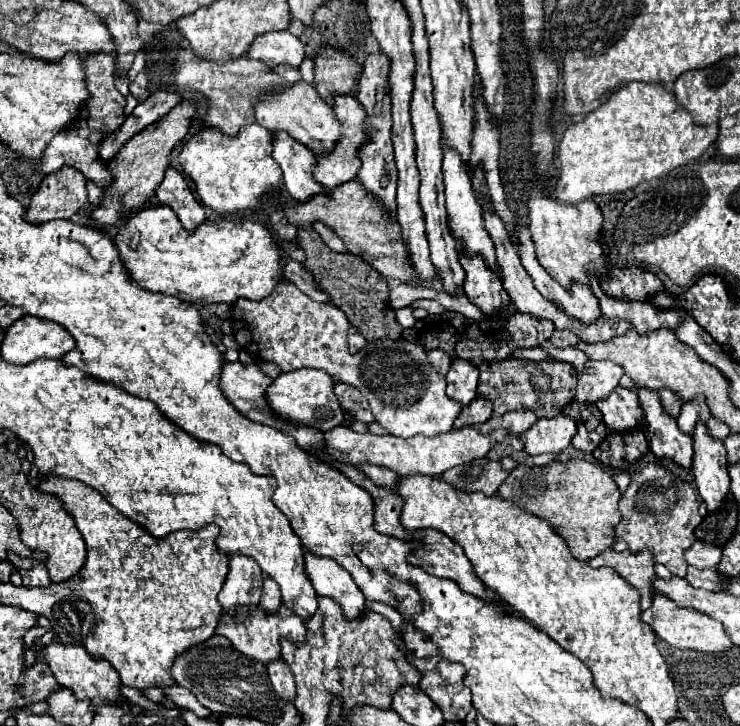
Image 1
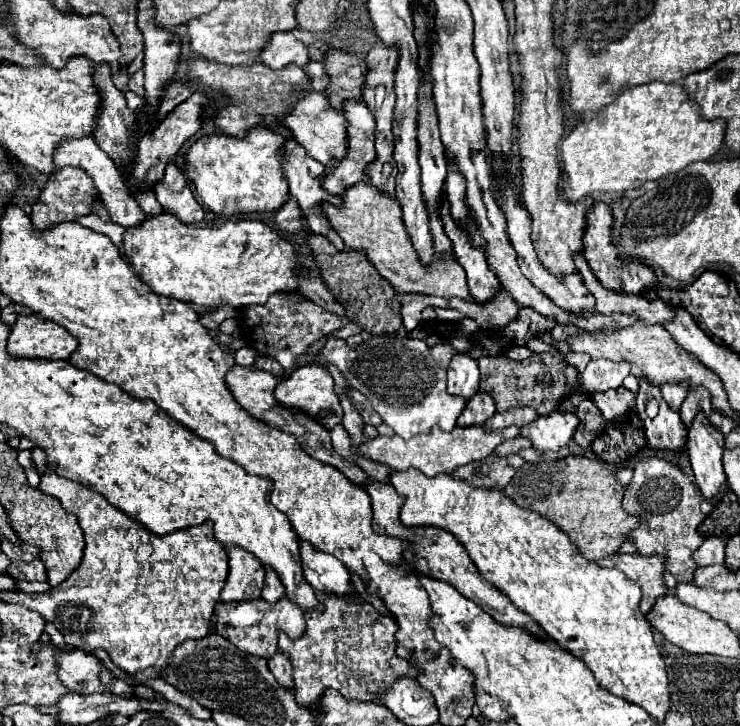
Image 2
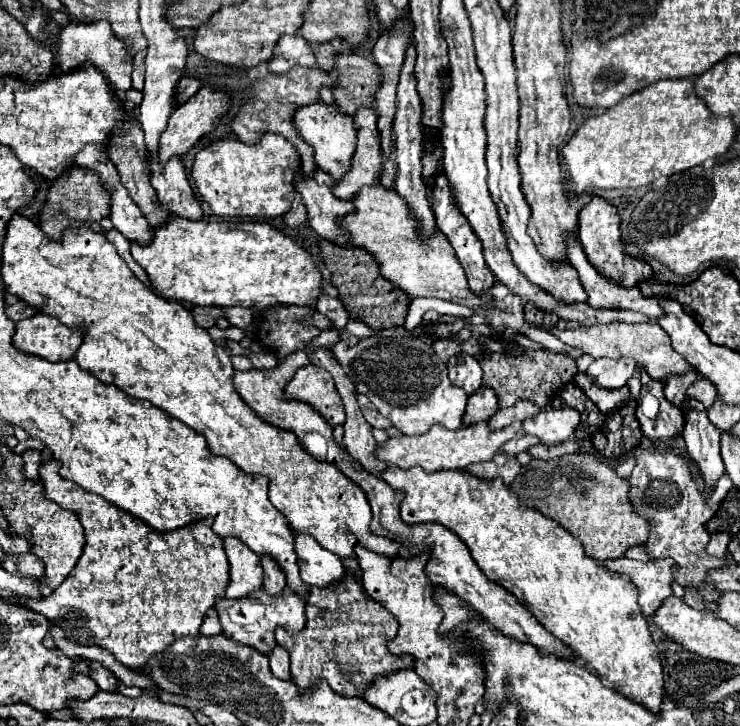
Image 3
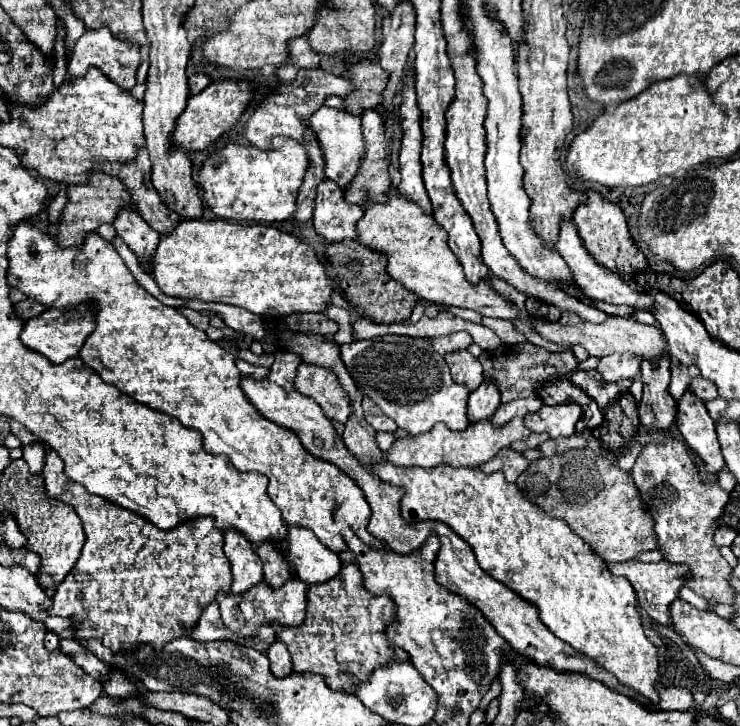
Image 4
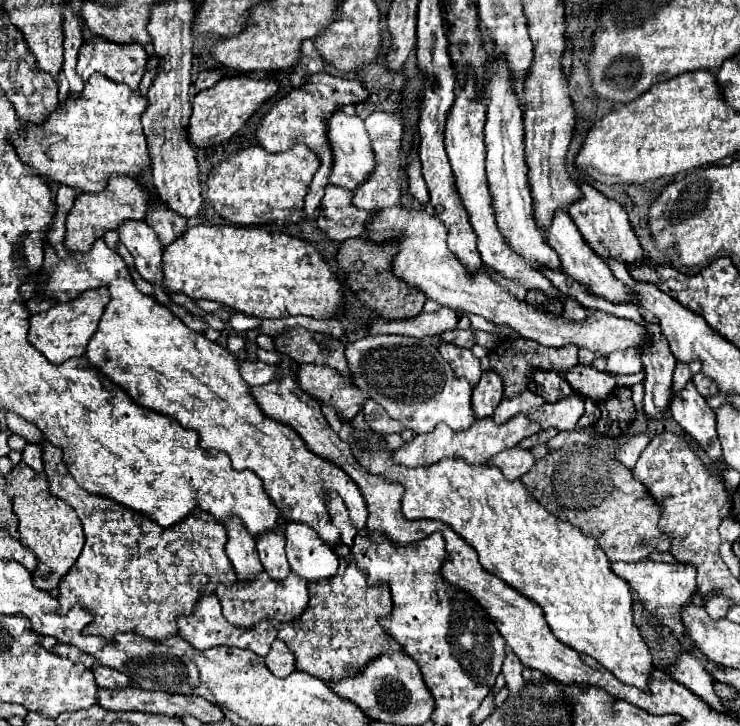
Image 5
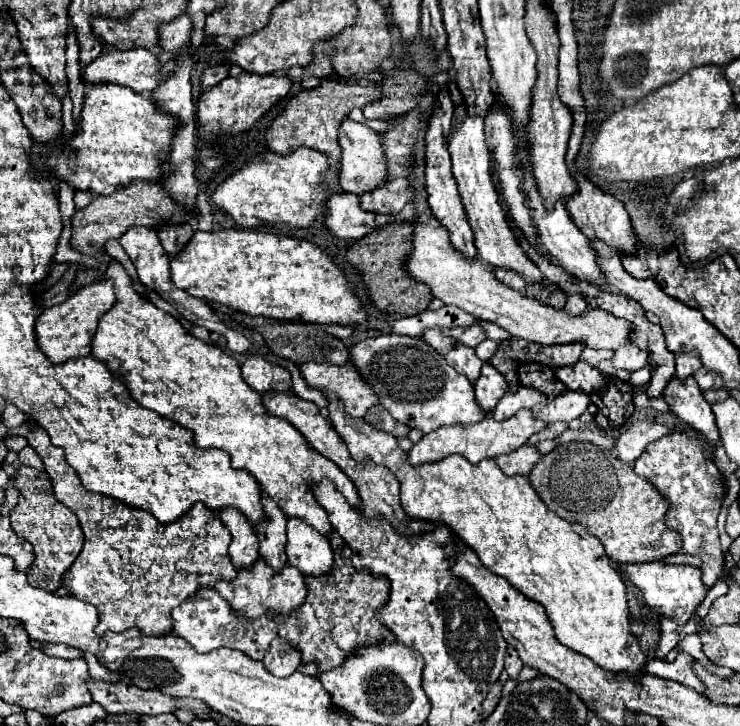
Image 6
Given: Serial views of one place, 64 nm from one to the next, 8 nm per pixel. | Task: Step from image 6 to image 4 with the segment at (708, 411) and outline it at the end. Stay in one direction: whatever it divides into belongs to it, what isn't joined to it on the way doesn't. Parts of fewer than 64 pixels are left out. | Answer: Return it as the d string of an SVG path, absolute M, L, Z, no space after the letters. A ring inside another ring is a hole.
M688 388L676 402L676 424L686 444L706 462L708 472L718 474L724 468L714 420L710 418L704 402Z

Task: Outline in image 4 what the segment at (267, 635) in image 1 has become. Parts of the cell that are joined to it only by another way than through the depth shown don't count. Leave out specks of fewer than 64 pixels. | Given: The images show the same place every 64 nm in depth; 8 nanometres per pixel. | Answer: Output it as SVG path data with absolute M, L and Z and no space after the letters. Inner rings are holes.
M288 578L288 582L284 582L284 586L272 588L262 580L258 586L252 586L252 590L248 590L244 594L226 594L220 590L216 600L220 604L220 614L222 614L224 624L232 632L240 632L244 636L250 636L250 634L256 634L256 630L264 624L278 622L282 626L298 626L300 622L304 622L306 584L296 578Z

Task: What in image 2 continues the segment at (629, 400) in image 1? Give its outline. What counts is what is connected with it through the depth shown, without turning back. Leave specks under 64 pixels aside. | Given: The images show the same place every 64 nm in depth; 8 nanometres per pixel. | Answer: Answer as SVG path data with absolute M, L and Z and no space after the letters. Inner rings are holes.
M624 386L616 390L606 390L606 392L596 392L592 394L592 402L598 406L602 416L608 422L616 422L616 418L624 418L628 410L632 410L634 404L634 394L626 390Z

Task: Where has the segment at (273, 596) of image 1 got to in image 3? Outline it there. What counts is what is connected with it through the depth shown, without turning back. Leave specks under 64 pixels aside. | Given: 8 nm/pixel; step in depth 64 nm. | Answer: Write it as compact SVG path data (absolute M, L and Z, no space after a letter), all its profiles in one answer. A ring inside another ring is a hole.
M262 556L260 558L262 568L264 568L264 590L268 594L278 594L284 586L286 586L286 574L282 572L282 568L270 558L270 556Z

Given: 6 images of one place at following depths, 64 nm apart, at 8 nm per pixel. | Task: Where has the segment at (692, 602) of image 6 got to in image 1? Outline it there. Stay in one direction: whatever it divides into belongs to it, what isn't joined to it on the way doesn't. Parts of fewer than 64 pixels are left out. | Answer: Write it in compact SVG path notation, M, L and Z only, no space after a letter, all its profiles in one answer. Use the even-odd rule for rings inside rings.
M606 550L604 554L588 560L588 564L594 566L610 566L614 568L624 580L628 580L632 586L640 590L640 608L648 610L652 604L654 588L652 582L656 578L654 572L654 556L650 552L616 552L616 550Z

